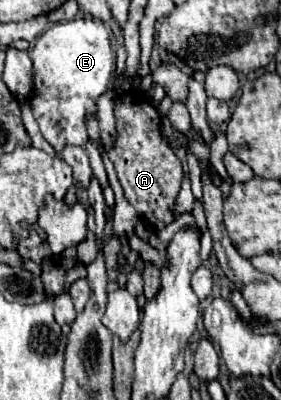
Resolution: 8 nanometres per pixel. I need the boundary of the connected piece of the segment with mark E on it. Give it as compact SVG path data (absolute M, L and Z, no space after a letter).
M77 18L69 22L51 24L37 40L31 52L33 58L33 94L31 108L41 128L43 138L55 148L57 154L65 146L85 148L87 118L97 120L97 102L113 80L115 50L111 32L99 18Z

